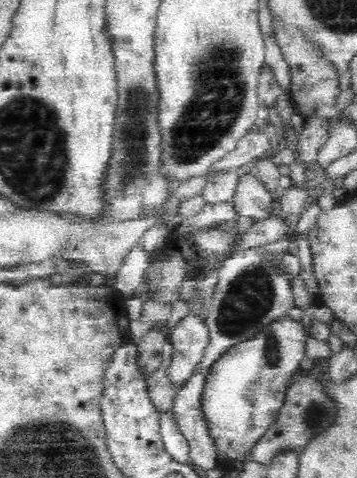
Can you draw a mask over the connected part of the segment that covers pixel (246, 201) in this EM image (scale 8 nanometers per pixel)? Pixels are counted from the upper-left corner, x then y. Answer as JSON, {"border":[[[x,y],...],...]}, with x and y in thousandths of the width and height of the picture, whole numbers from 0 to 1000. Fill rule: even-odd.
{"border":[[[689,351],[689,362],[669,370],[653,404],[650,423],[661,446],[697,452],[706,460],[737,458],[751,450],[765,418],[762,402]]]}

